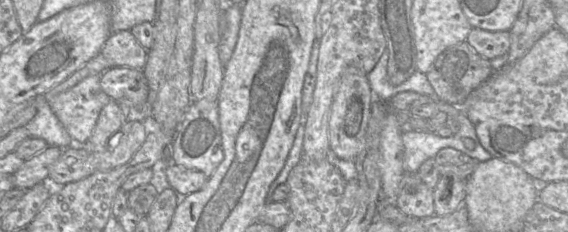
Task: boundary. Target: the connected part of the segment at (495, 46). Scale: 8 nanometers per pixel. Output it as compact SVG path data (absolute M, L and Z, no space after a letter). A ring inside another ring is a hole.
M473 27L466 42L479 55L488 60L508 54L510 48L508 31L487 31Z

